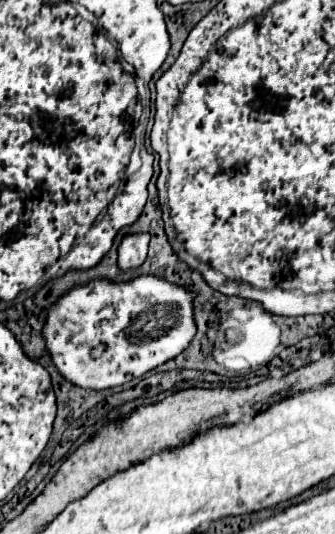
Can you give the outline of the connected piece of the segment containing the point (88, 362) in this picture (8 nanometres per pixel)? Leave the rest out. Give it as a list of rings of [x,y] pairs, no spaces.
[[[140,274],[126,282],[94,278],[88,284],[76,284],[50,306],[42,338],[54,366],[68,382],[90,390],[114,388],[174,360],[190,346],[196,336],[194,298],[196,294],[192,290],[176,282],[166,282],[164,276],[156,274]]]

